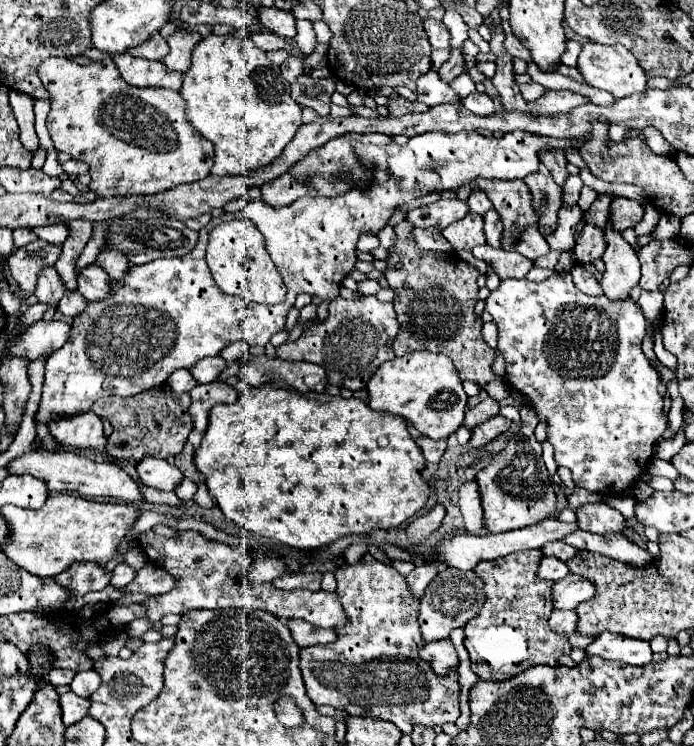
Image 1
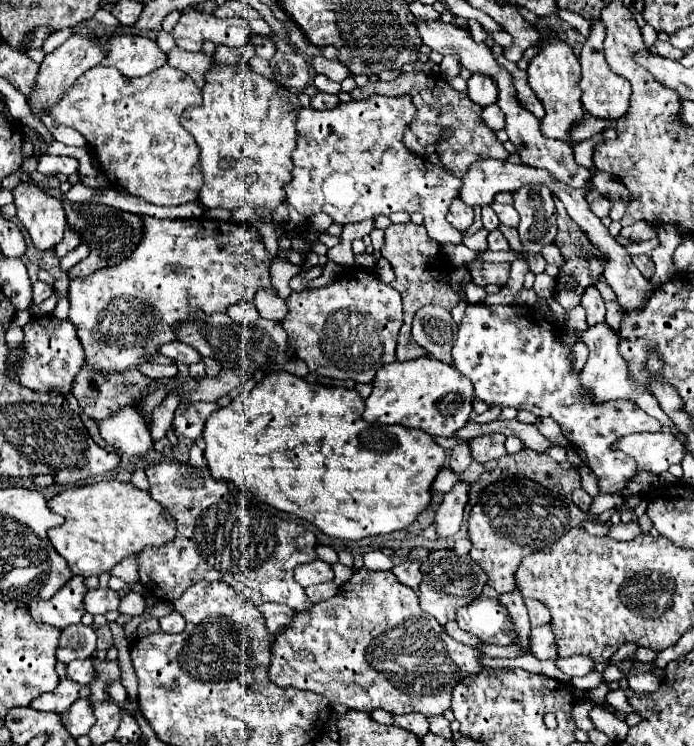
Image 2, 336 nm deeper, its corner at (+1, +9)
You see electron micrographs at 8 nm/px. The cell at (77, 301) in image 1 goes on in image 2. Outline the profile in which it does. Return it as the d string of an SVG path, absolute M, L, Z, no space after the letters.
M35 281L33 283L33 301L39 305L39 303L43 303L45 299L49 299L53 295L53 287L51 285L47 285L47 283L43 283L43 281Z

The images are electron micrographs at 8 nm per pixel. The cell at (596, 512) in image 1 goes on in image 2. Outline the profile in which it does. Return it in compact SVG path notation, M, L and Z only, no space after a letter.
M583 489L573 491L573 493L571 493L571 499L573 499L573 503L575 503L579 509L583 509L583 511L587 511L587 509L591 507L591 503L593 503L593 497L587 495Z

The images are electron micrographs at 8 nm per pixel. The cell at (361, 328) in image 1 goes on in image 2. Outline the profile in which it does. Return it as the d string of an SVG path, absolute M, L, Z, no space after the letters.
M349 269L333 283L327 283L317 289L293 291L287 297L287 315L281 321L283 329L289 335L289 341L295 341L297 357L303 359L311 375L325 375L335 379L353 379L357 383L371 383L377 369L395 361L397 333L403 325L403 307L401 295L389 285L381 283L373 271Z

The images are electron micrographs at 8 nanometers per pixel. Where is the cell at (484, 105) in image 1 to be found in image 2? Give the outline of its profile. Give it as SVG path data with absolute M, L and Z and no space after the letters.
M475 73L467 79L467 95L473 103L481 105L481 107L487 107L491 103L497 101L497 93L499 93L499 87L497 83L487 77L487 75L481 75L481 73Z

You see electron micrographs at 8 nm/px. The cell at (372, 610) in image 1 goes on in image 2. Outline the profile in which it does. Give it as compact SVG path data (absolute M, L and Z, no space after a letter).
M361 569L353 573L335 597L295 613L287 629L275 635L271 643L269 679L279 687L313 691L327 697L333 705L343 703L349 709L365 713L385 709L391 715L417 711L431 717L443 715L451 707L451 691L463 677L483 669L479 657L473 647L459 645L431 615L423 613L417 593L399 585L391 571Z

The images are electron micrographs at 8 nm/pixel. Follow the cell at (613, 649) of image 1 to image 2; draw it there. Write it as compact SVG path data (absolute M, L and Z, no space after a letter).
M569 657L569 659L557 659L555 665L567 675L567 677L583 677L593 669L593 661L589 657Z

